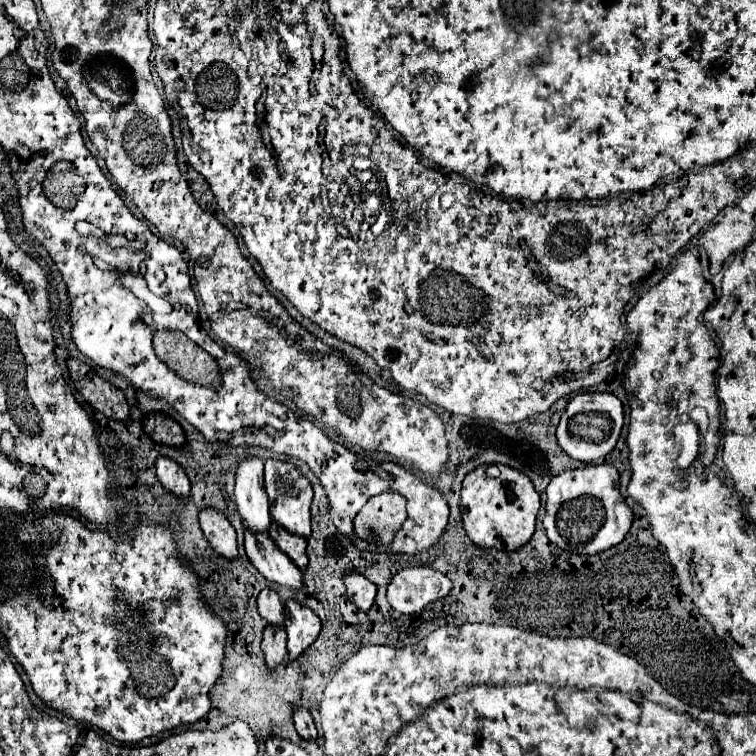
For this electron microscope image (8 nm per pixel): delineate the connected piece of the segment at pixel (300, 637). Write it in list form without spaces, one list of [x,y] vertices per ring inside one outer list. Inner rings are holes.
[[[290,598],[284,604],[284,626],[288,632],[288,654],[290,660],[294,660],[318,638],[320,618],[314,614],[314,610]]]

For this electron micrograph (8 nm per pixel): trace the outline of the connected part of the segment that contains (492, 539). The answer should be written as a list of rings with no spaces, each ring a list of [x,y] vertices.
[[[500,464],[500,476],[486,476],[486,468],[478,466],[472,470],[462,482],[462,522],[468,538],[484,548],[498,550],[518,550],[524,546],[532,534],[536,524],[536,514],[540,508],[540,496],[532,486],[532,480],[510,466]]]

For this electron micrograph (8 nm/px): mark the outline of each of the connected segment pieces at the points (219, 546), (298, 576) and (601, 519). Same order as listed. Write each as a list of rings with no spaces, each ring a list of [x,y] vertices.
[[[204,508],[200,510],[200,526],[202,526],[206,540],[218,554],[230,560],[238,558],[236,532],[230,520],[226,518],[226,514],[220,514],[218,510],[212,510],[212,508]]]
[[[244,532],[244,546],[250,562],[258,568],[258,572],[274,582],[284,584],[294,590],[302,586],[302,570],[280,550],[276,550],[276,542],[272,538],[256,538],[256,534]]]
[[[610,464],[564,470],[562,474],[554,476],[546,488],[548,500],[546,500],[546,514],[544,514],[544,528],[548,532],[550,542],[574,554],[598,554],[602,550],[620,544],[632,526],[634,514],[622,500],[618,488],[620,488],[620,472]]]

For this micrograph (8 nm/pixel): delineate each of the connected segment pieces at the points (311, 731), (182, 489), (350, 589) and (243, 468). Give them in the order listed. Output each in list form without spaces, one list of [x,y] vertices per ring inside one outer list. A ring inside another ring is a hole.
[[[300,706],[294,710],[294,724],[296,724],[298,734],[304,740],[316,740],[316,726],[314,726],[314,718],[308,708]]]
[[[160,456],[156,460],[156,476],[168,492],[172,492],[176,496],[188,496],[190,494],[188,476],[184,474],[184,470],[172,458]]]
[[[348,572],[344,574],[344,584],[346,584],[346,592],[352,598],[352,602],[360,608],[360,610],[370,610],[374,604],[374,596],[376,596],[376,584],[370,582],[368,578],[364,578],[362,574],[356,572]]]
[[[258,456],[242,458],[236,466],[236,504],[244,524],[258,534],[266,534],[272,522],[268,514],[268,494],[264,494],[264,462]]]

